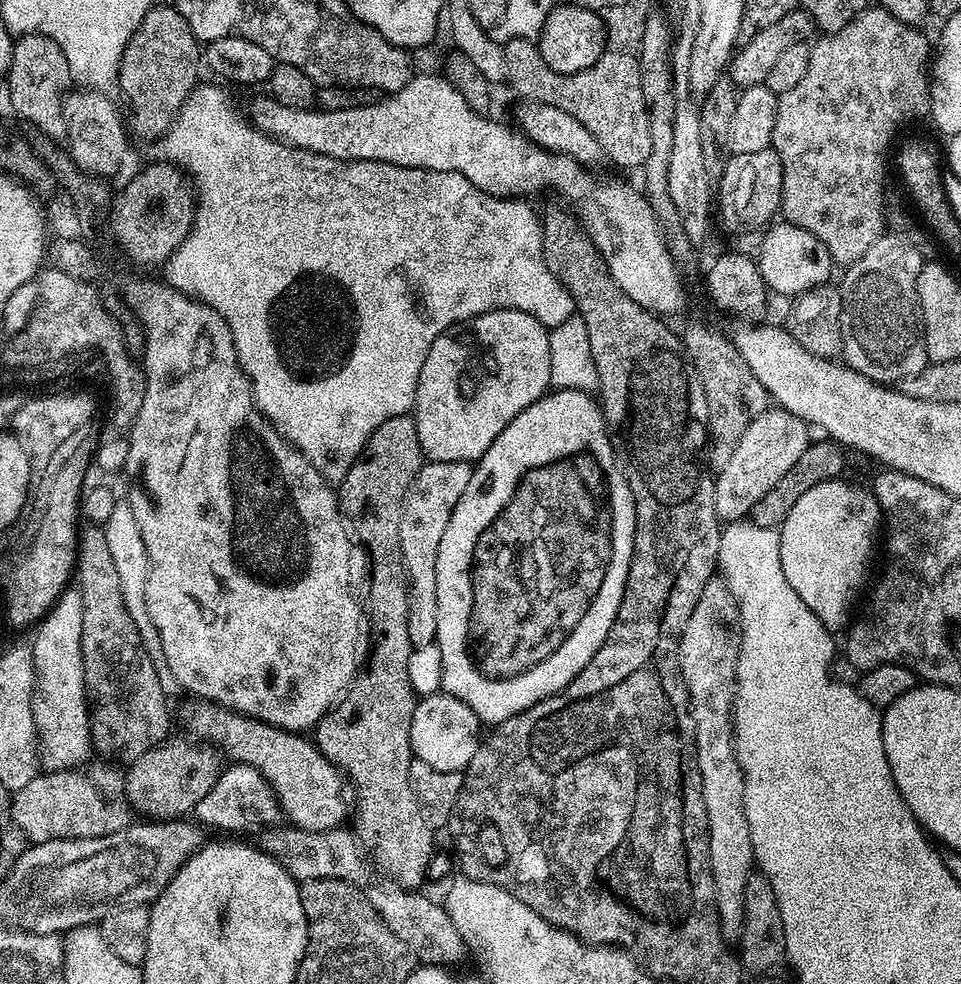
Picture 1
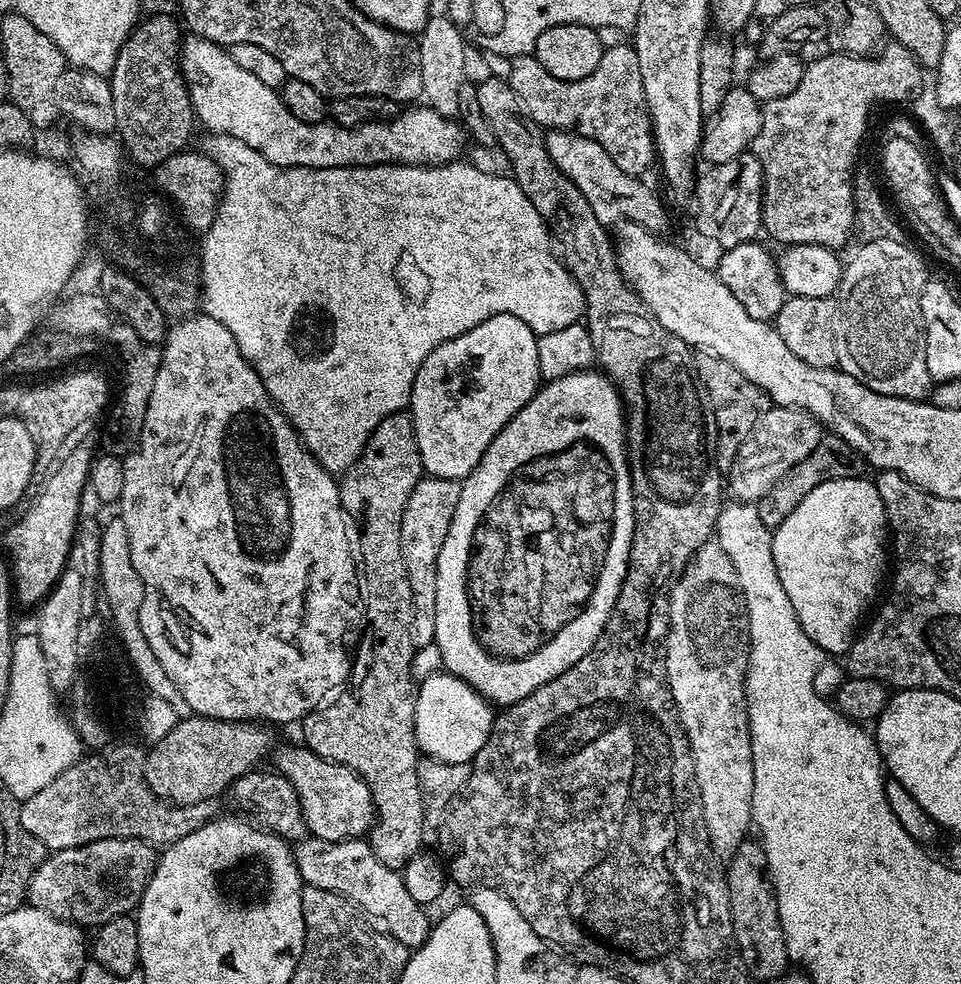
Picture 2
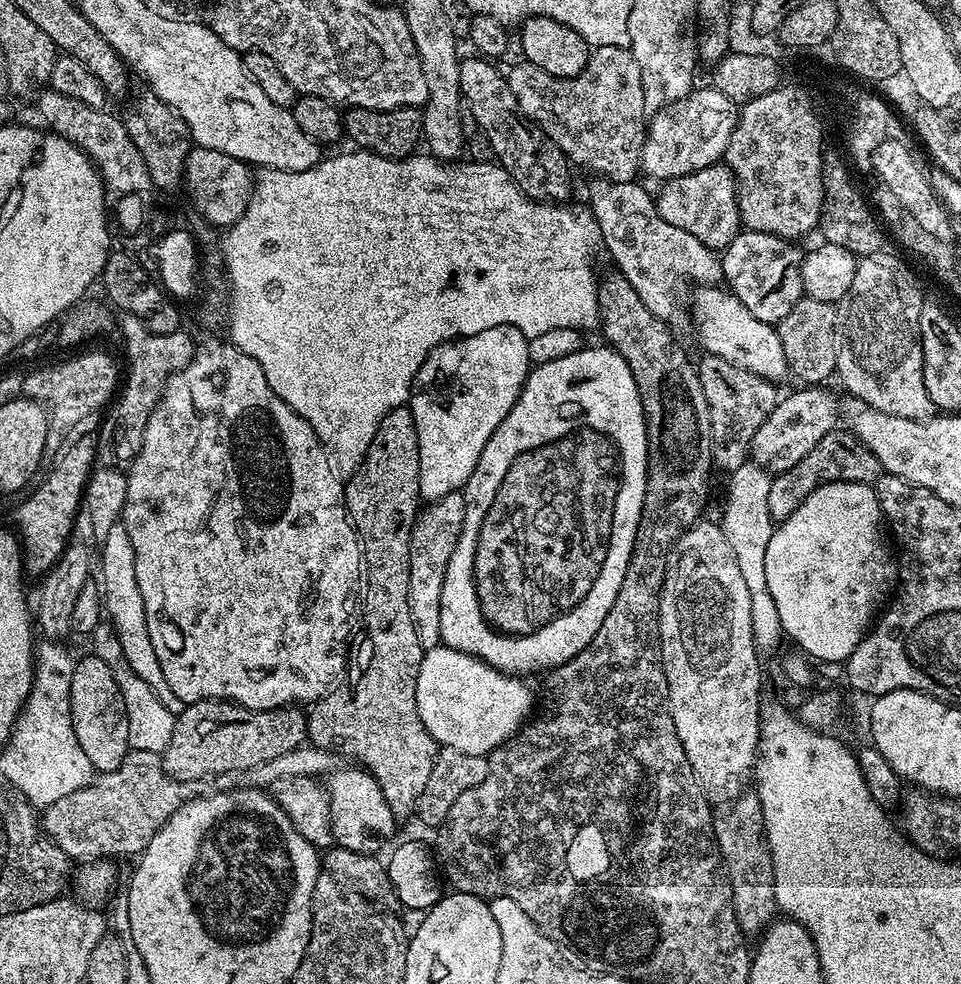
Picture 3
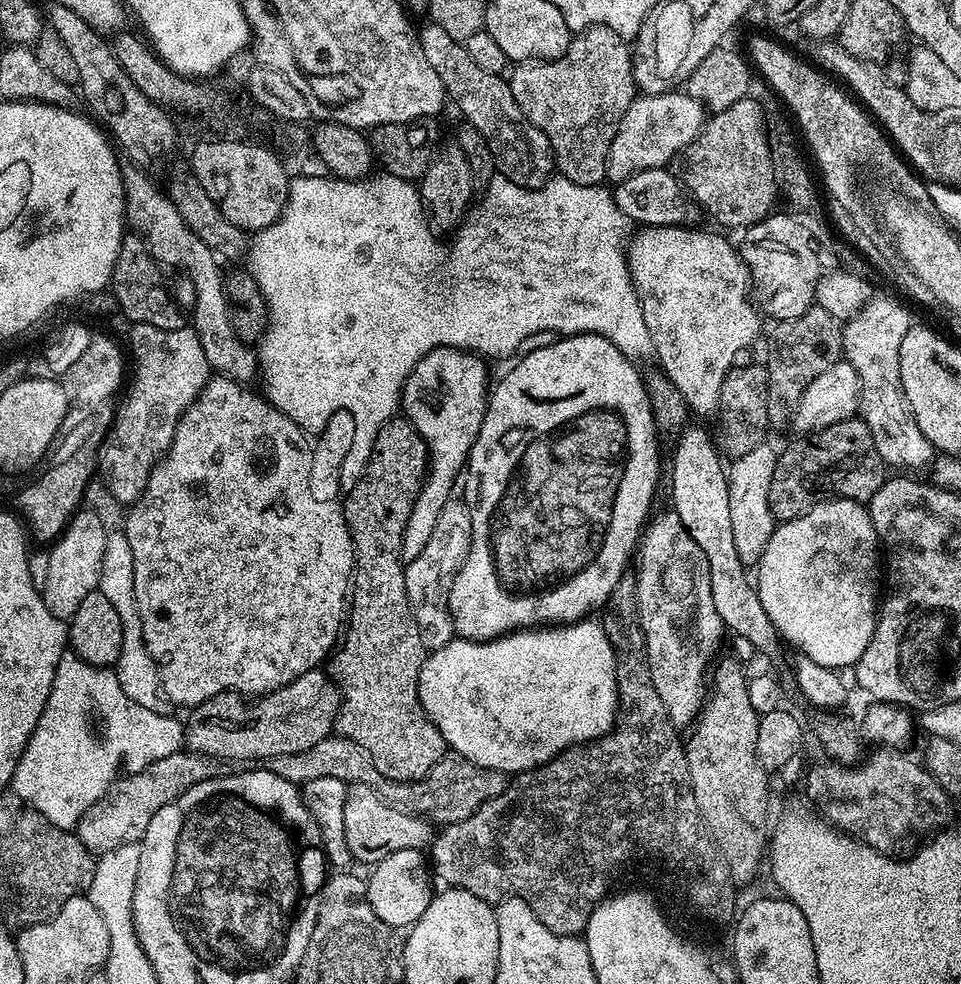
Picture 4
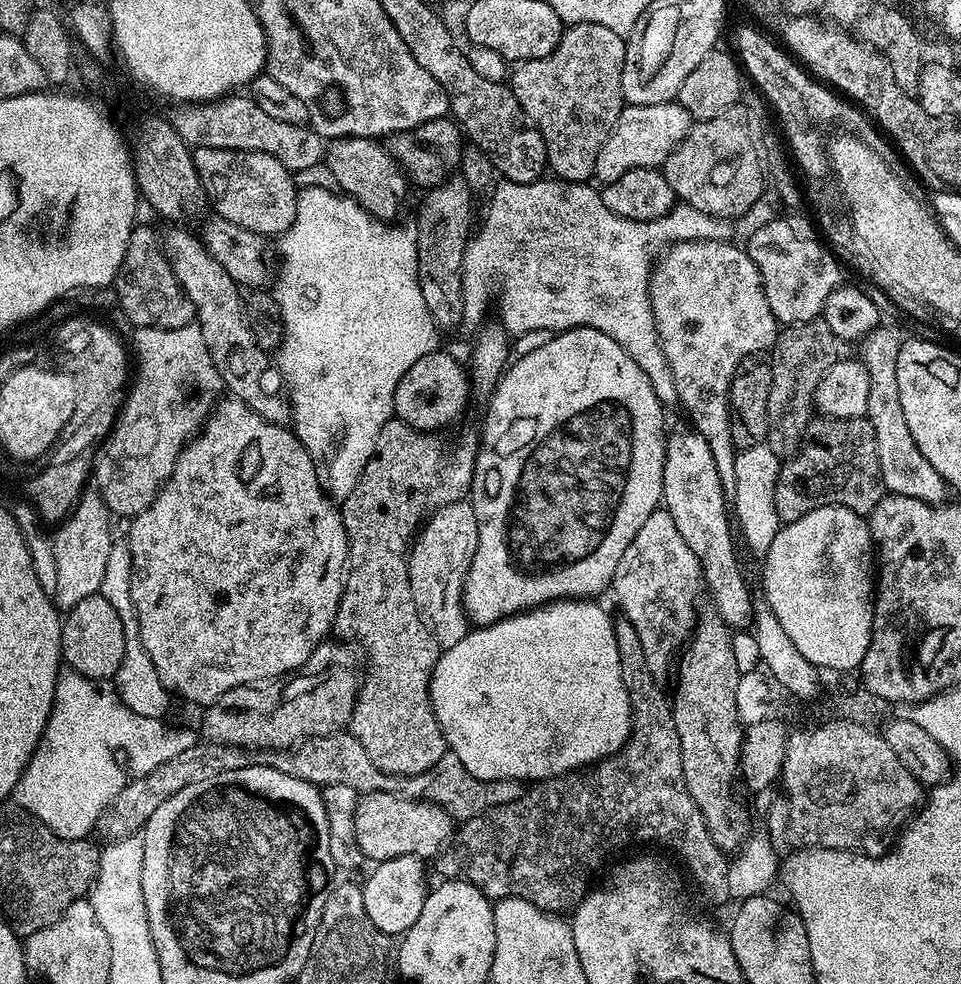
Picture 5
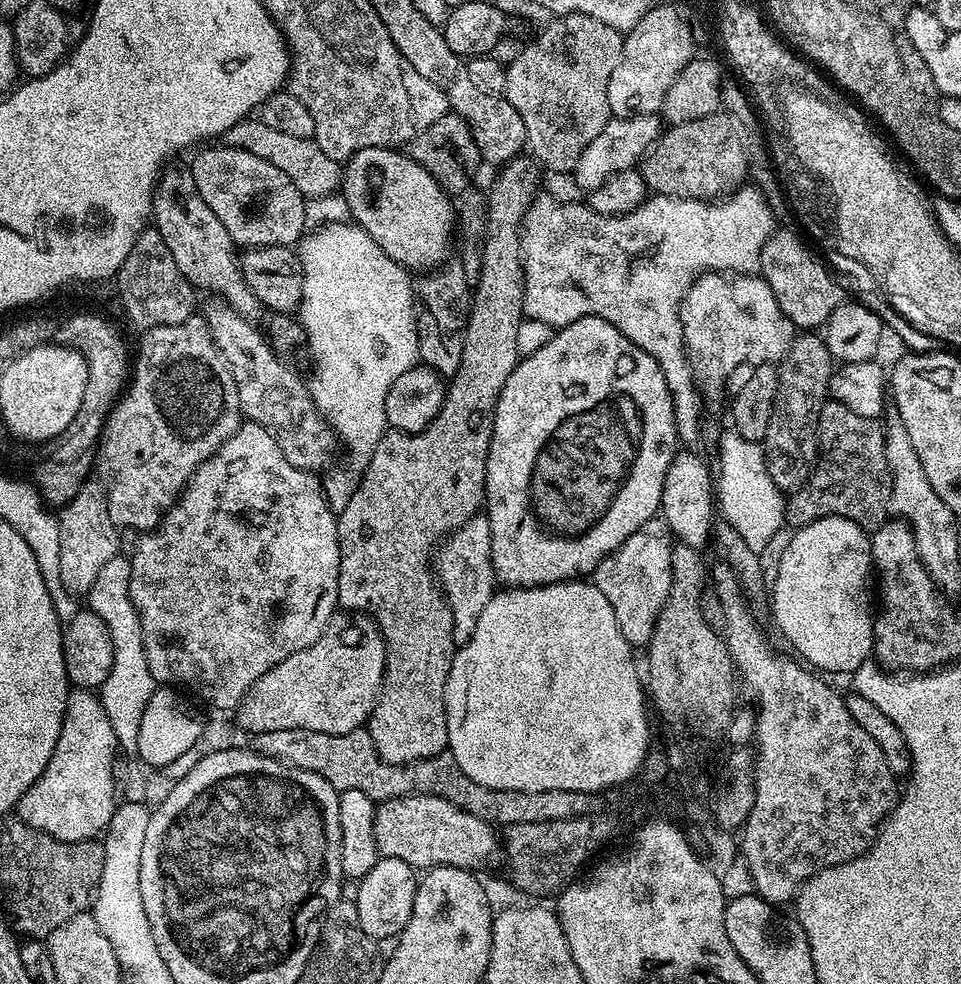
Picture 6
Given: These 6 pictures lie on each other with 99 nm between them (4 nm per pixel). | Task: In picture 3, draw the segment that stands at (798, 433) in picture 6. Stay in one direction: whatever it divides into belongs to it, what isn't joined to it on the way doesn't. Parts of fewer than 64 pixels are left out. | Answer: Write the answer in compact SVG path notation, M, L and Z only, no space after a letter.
M801 298L775 325L777 334L782 338L782 350L788 363L788 371L794 377L800 379L804 386L820 386L824 380L833 379L838 362L838 354L844 351L844 339L840 333L840 310L836 304L830 302L818 302Z

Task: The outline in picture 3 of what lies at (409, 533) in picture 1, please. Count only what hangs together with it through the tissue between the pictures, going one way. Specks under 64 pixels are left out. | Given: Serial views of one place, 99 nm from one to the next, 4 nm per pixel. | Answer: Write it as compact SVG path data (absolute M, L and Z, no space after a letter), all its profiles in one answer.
M463 491L451 492L446 494L446 498L431 501L417 515L416 522L412 525L408 601L410 618L414 622L418 642L425 650L441 647L442 582L446 582L446 566L450 566L450 554L454 554L454 546L458 546L458 538L462 534L462 522L465 518L466 502Z

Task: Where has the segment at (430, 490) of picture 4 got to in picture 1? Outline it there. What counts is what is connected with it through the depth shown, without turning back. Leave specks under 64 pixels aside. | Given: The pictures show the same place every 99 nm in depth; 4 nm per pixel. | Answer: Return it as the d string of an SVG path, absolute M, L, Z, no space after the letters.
M499 308L443 332L430 346L418 378L414 419L418 442L429 461L475 462L490 450L494 438L550 388L550 342L548 331L538 318L513 308Z

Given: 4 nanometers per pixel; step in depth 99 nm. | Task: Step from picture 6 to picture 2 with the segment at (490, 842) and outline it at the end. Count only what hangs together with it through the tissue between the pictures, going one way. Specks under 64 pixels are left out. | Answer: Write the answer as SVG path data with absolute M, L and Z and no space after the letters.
M306 746L299 747L277 747L274 768L294 786L309 833L330 842L367 837L376 819L370 786L354 769L322 758L319 752L311 752Z

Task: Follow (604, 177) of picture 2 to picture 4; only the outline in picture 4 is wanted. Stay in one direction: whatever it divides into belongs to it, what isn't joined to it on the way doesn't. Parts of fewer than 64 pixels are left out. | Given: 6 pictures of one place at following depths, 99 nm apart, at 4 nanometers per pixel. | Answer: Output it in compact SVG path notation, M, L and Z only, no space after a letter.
M644 226L639 229L640 233L637 234L636 237L633 238L632 241L627 241L626 244L626 259L628 261L628 273L630 274L630 278L632 279L632 285L634 286L634 290L638 294L638 298L640 299L640 305L642 306L642 318L646 322L646 330L650 334L650 338L652 339L652 345L651 345L651 351L656 351L657 356L660 358L660 364L663 370L663 373L670 379L672 382L675 383L676 386L678 386L678 390L682 395L687 398L689 409L692 409L700 416L708 416L711 417L713 415L713 412L716 409L717 404L720 401L720 390L722 388L722 382L724 381L724 378L728 371L732 369L732 367L737 363L736 355L739 354L740 351L743 350L744 347L747 346L748 343L751 342L752 339L755 338L756 335L760 332L760 320L762 321L762 316L759 311L754 307L753 301L750 299L750 281L748 278L748 268L745 267L744 261L741 260L740 254L737 248L737 245L732 245L730 241L727 240L724 236L719 236L716 232L699 232L696 228L688 228L689 226L669 226L667 228L658 228L655 226Z

